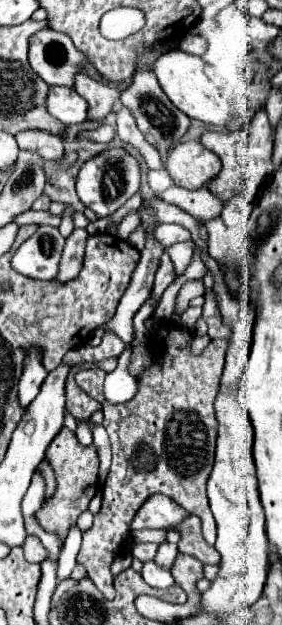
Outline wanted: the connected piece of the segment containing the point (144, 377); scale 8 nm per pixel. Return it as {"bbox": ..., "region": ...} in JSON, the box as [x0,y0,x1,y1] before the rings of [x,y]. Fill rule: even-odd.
{"bbox":[76,322,226,598],"region":[[[166,322],[166,326],[160,326],[154,334],[152,342],[152,364],[148,364],[136,378],[138,392],[132,400],[124,404],[110,404],[104,398],[104,378],[106,372],[102,368],[90,368],[76,374],[76,384],[96,402],[102,404],[104,412],[104,428],[108,430],[110,442],[112,442],[112,466],[110,474],[102,488],[102,508],[94,516],[94,524],[90,530],[82,534],[82,548],[76,556],[76,562],[86,568],[86,576],[100,588],[100,592],[106,598],[114,598],[114,586],[112,586],[112,572],[110,564],[116,556],[128,550],[128,538],[130,538],[130,524],[138,512],[138,508],[144,504],[144,500],[150,494],[166,494],[172,500],[176,500],[182,508],[202,518],[202,530],[208,544],[214,544],[216,540],[216,524],[214,516],[208,506],[206,496],[206,482],[208,474],[212,470],[214,462],[214,442],[218,434],[218,420],[214,416],[214,398],[218,394],[222,370],[224,370],[224,358],[226,358],[226,340],[212,340],[202,354],[192,354],[190,344],[194,336],[190,330],[180,328],[174,322]]]}

